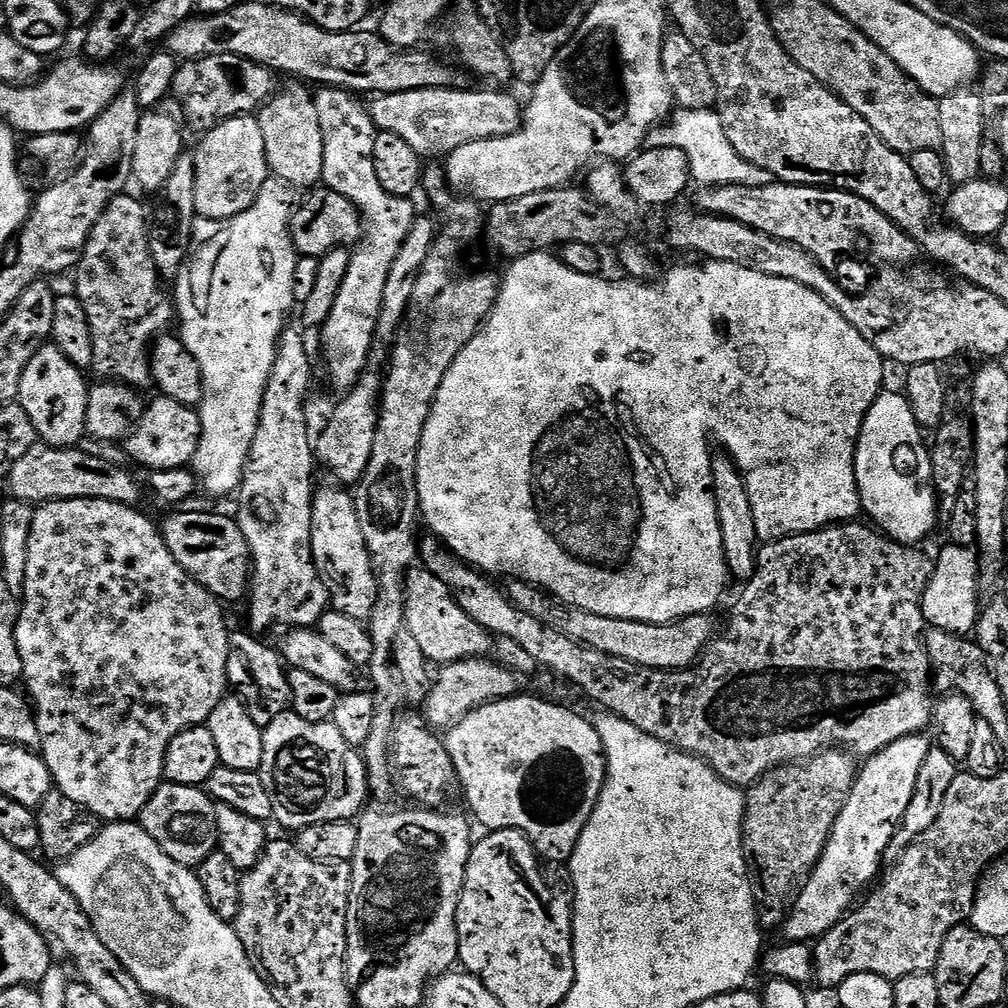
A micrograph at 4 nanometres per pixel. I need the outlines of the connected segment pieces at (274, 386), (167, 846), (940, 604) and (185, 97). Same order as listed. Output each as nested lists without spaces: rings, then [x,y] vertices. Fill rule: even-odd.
[[[285,327],[276,347],[274,366],[270,372],[266,394],[262,400],[258,430],[250,446],[248,461],[244,467],[244,479],[240,481],[240,513],[234,519],[240,525],[252,555],[250,577],[250,600],[248,616],[256,628],[272,628],[275,624],[285,624],[285,629],[316,628],[322,614],[329,611],[328,591],[322,586],[322,578],[314,566],[312,553],[312,464],[314,465],[314,440],[308,437],[308,416],[304,413],[304,403],[312,388],[312,360],[304,345],[305,333],[299,327]]]
[[[161,783],[160,789],[153,794],[150,802],[140,812],[138,823],[144,827],[146,834],[158,842],[158,846],[174,862],[196,870],[210,854],[217,851],[218,822],[216,821],[217,805],[203,787],[191,788],[181,784]]]
[[[951,542],[945,545],[940,552],[940,557],[938,555],[935,557],[932,577],[924,595],[920,598],[924,623],[928,628],[954,632],[958,636],[968,636],[975,633],[976,620],[980,617],[982,607],[980,569],[982,566],[978,561],[977,553],[971,547]]]
[[[234,54],[207,56],[201,60],[185,60],[176,69],[171,95],[176,96],[187,127],[207,130],[235,116],[247,116],[264,107],[277,91],[277,73],[246,58]]]

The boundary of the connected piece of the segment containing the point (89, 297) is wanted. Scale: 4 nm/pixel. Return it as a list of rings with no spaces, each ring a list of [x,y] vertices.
[[[121,194],[115,196],[106,206],[106,210],[102,210],[102,218],[98,218],[98,222],[94,222],[94,230],[90,230],[90,238],[84,247],[84,253],[80,255],[80,262],[74,269],[74,277],[76,276],[76,288],[74,295],[82,302],[82,310],[86,312],[86,322],[90,324],[90,338],[93,342],[93,358],[91,371],[97,372],[97,377],[103,378],[108,382],[117,384],[126,384],[129,388],[144,390],[144,387],[149,387],[152,384],[152,361],[150,359],[150,345],[161,334],[167,333],[168,328],[174,324],[174,304],[166,293],[160,289],[162,285],[162,277],[160,272],[154,266],[154,258],[150,254],[150,246],[148,245],[148,230],[150,227],[150,219],[148,220],[148,212],[144,209],[144,204],[140,200],[135,200],[129,194]]]

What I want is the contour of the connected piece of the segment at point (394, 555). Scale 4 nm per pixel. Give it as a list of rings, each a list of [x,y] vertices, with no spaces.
[[[425,167],[422,172],[422,192],[428,195],[428,200],[432,203],[431,211],[434,213],[435,219],[439,221],[438,231],[434,242],[430,246],[430,254],[426,254],[426,262],[422,262],[422,270],[418,274],[418,282],[414,282],[414,294],[412,295],[412,307],[408,309],[406,317],[406,327],[403,329],[402,335],[395,341],[394,347],[390,352],[390,363],[387,365],[388,376],[383,377],[382,391],[378,401],[380,409],[380,417],[378,418],[378,426],[374,430],[374,450],[370,450],[370,462],[366,462],[366,470],[362,474],[362,478],[357,480],[354,485],[354,499],[356,501],[356,509],[358,510],[358,522],[362,526],[362,538],[366,538],[366,550],[370,550],[372,555],[372,565],[376,571],[376,581],[378,583],[378,594],[374,602],[374,610],[372,616],[367,620],[368,633],[372,636],[374,642],[374,650],[372,651],[372,661],[366,665],[366,672],[372,675],[372,684],[376,687],[376,696],[380,699],[380,704],[375,705],[376,713],[374,714],[374,726],[370,726],[370,738],[366,738],[366,742],[362,745],[362,755],[364,757],[364,765],[368,767],[368,790],[369,793],[388,792],[394,788],[394,768],[390,763],[392,755],[392,733],[396,730],[398,717],[396,712],[400,712],[403,708],[419,709],[424,701],[428,698],[428,689],[430,687],[430,672],[428,676],[428,668],[430,669],[430,661],[422,654],[422,646],[418,646],[418,642],[414,639],[414,634],[410,634],[410,626],[406,626],[406,610],[404,609],[404,579],[408,573],[408,569],[413,567],[418,560],[418,535],[416,536],[416,520],[421,519],[420,515],[420,499],[418,498],[418,482],[416,481],[416,471],[418,470],[418,450],[422,442],[422,430],[426,426],[426,422],[432,413],[432,403],[436,400],[438,394],[438,386],[442,386],[442,378],[446,378],[446,370],[450,370],[450,366],[454,362],[454,358],[458,358],[458,354],[475,338],[480,332],[480,328],[489,316],[492,314],[492,308],[498,302],[498,294],[500,293],[499,275],[495,276],[492,272],[472,272],[467,276],[466,273],[460,272],[460,259],[464,256],[464,251],[475,242],[481,239],[486,223],[486,212],[483,207],[475,199],[469,198],[464,194],[457,194],[450,187],[445,173],[440,172],[436,168]]]

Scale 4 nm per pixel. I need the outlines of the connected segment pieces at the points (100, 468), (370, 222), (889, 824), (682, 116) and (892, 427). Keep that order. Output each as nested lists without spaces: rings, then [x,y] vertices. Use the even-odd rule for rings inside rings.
[[[38,442],[14,462],[6,477],[7,495],[29,506],[48,504],[51,500],[105,500],[133,506],[141,503],[140,488],[126,469],[82,449],[80,446],[53,448],[51,444]]]
[[[327,86],[321,87],[315,93],[314,99],[324,143],[323,187],[342,194],[342,198],[350,198],[350,202],[354,202],[354,206],[360,209],[360,219],[364,221],[364,234],[352,252],[352,261],[346,270],[346,282],[342,282],[342,290],[338,290],[338,298],[334,298],[334,308],[330,310],[330,316],[326,318],[322,329],[328,372],[341,390],[347,390],[355,386],[356,381],[369,367],[372,346],[376,339],[376,323],[382,310],[382,290],[386,290],[386,276],[390,274],[394,258],[398,258],[402,242],[406,242],[406,234],[410,234],[410,226],[416,221],[418,209],[411,204],[413,201],[409,197],[392,196],[382,190],[382,182],[378,182],[378,174],[374,174],[374,142],[378,129],[372,121],[371,111],[360,101],[363,99],[345,89]]]
[[[917,734],[898,738],[898,742],[890,742],[890,746],[875,756],[867,757],[865,764],[868,765],[859,769],[820,861],[808,873],[793,899],[786,917],[789,941],[812,942],[826,935],[853,907],[852,899],[881,875],[880,863],[884,860],[884,851],[892,848],[896,829],[901,827],[914,798],[918,774],[922,770],[922,762],[926,762],[929,747],[929,737]]]
[[[680,108],[673,111],[670,119],[653,128],[644,139],[646,150],[678,149],[686,153],[689,175],[700,186],[736,184],[746,186],[766,186],[775,183],[775,177],[761,167],[747,163],[732,147],[725,131],[722,130],[720,116],[714,110],[686,110]]]
[[[881,391],[880,397],[870,406],[866,418],[862,422],[860,437],[856,443],[856,481],[860,495],[860,507],[866,517],[883,535],[897,544],[909,546],[919,545],[938,524],[937,497],[932,487],[931,454],[925,442],[925,433],[914,418],[914,410],[910,410],[907,395],[896,392]]]

